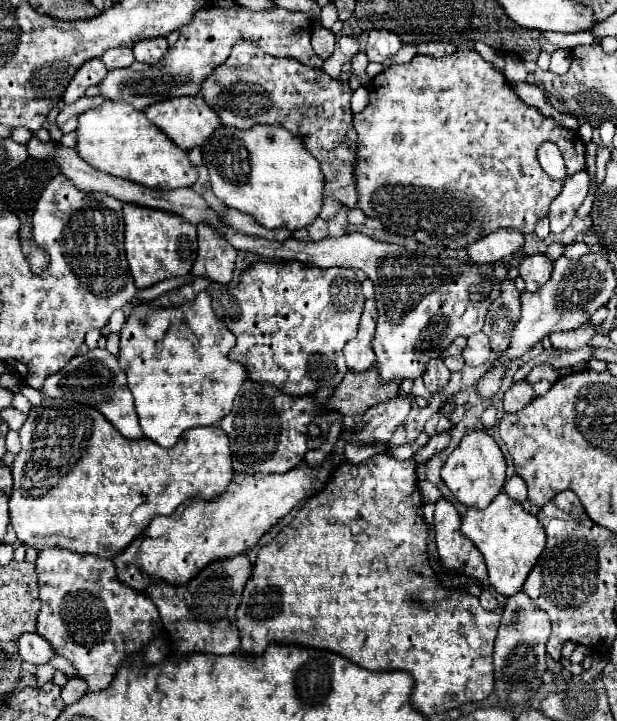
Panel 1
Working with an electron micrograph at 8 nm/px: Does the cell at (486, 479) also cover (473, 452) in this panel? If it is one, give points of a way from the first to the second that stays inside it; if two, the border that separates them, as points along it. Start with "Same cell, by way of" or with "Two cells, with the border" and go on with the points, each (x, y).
Same cell, by way of (482, 466)

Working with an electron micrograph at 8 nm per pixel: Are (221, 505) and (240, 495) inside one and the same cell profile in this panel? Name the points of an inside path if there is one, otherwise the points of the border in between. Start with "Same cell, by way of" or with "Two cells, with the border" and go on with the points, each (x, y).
Same cell, by way of (231, 506)

